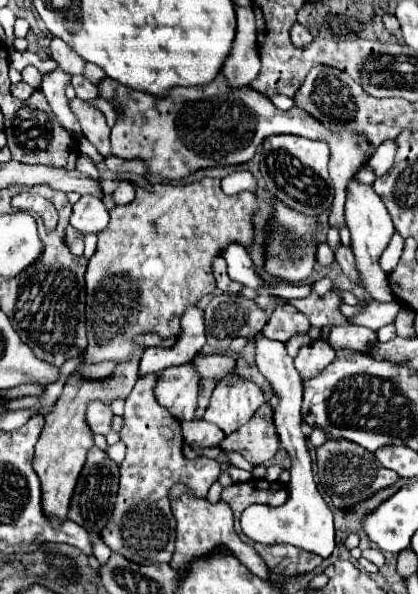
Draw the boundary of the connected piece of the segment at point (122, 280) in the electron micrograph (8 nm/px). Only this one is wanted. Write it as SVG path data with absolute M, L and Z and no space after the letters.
M205 176L199 182L191 184L151 184L151 190L135 186L135 198L129 204L115 206L111 210L109 226L99 234L97 250L89 258L89 266L85 272L87 282L87 338L89 344L83 352L83 362L79 368L89 364L101 362L115 362L115 370L101 380L83 378L79 372L73 372L51 408L45 416L45 428L41 438L35 446L35 460L33 468L41 478L41 492L43 492L43 508L47 514L57 518L67 518L69 500L73 488L77 484L79 472L85 464L87 450L93 446L93 432L85 420L87 406L95 400L103 404L111 404L113 400L125 400L135 386L139 360L143 356L143 346L135 342L135 336L141 334L157 334L161 340L179 340L181 336L181 316L185 308L195 306L205 294L215 290L213 282L213 258L219 256L229 244L241 244L251 248L253 246L253 222L251 218L257 212L257 198L255 194L235 194L227 196L221 190L221 180Z

